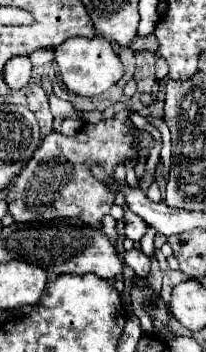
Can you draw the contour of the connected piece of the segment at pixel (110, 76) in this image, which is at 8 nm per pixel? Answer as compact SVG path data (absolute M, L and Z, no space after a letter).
M102 36L70 38L54 50L54 60L60 68L60 78L66 88L78 96L100 96L122 78L122 62L112 46Z

